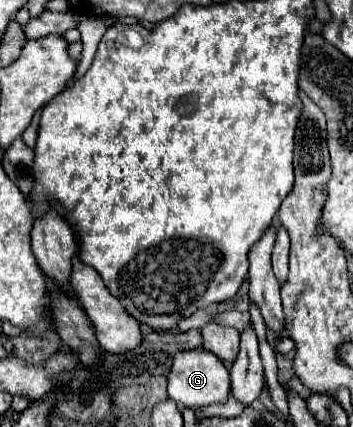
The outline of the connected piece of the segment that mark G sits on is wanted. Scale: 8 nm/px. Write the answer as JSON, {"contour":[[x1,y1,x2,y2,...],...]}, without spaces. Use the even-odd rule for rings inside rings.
{"contour":[[202,348,180,352,174,358,172,370,168,374,168,398,174,400,180,408,206,408,210,404,224,404,230,396,230,374,226,366,212,354]]}

